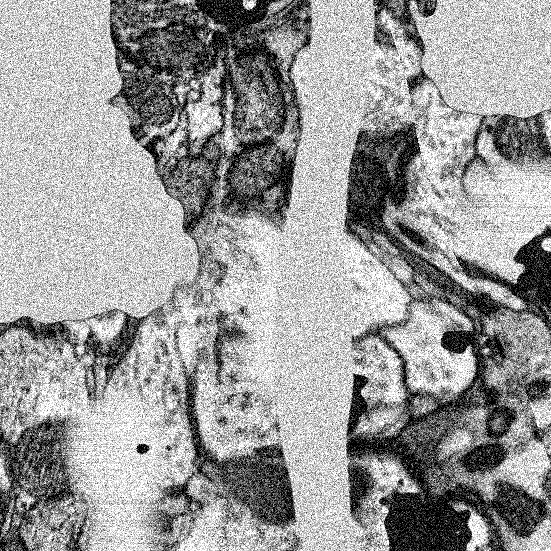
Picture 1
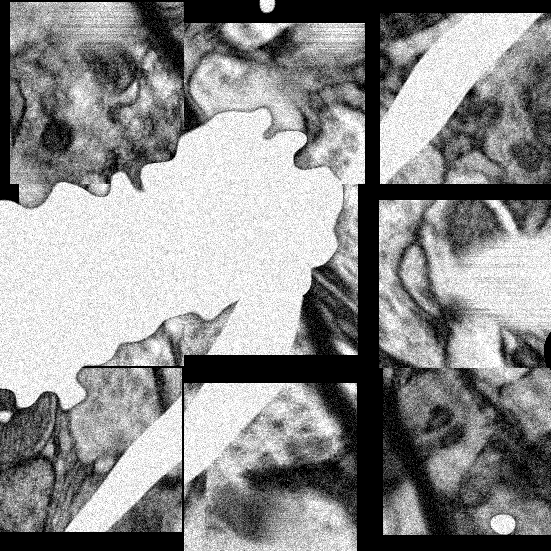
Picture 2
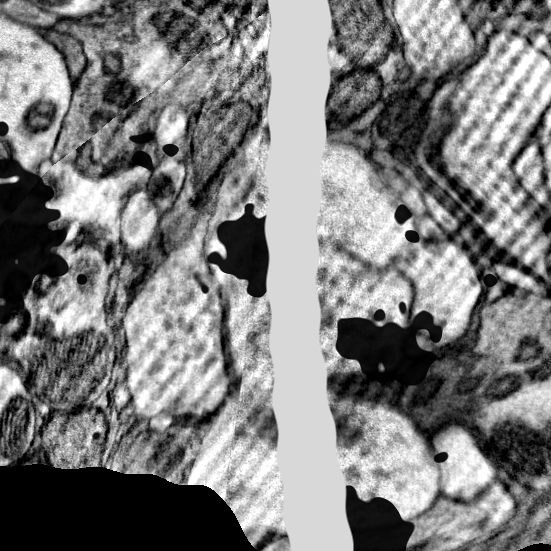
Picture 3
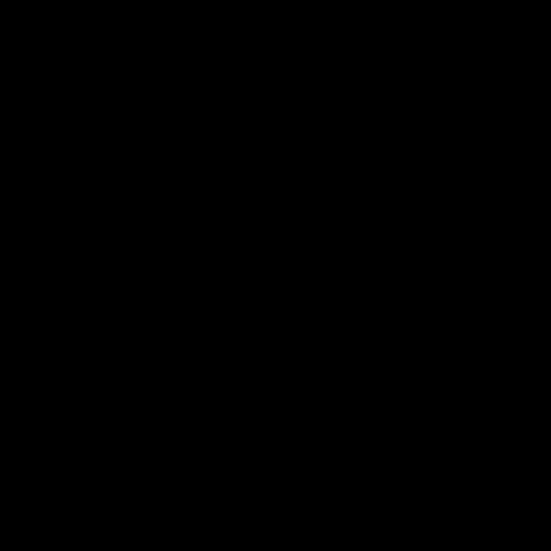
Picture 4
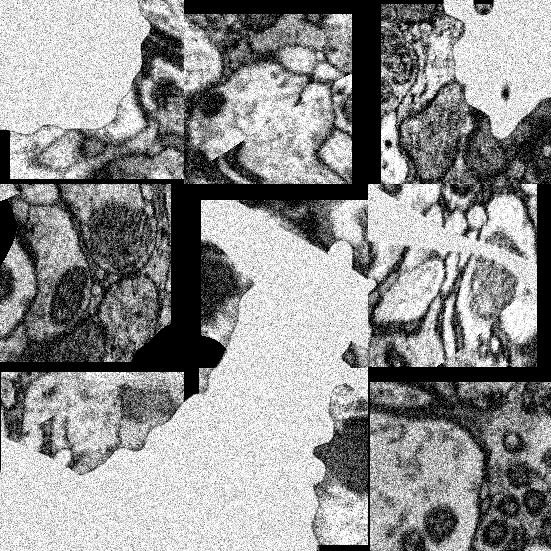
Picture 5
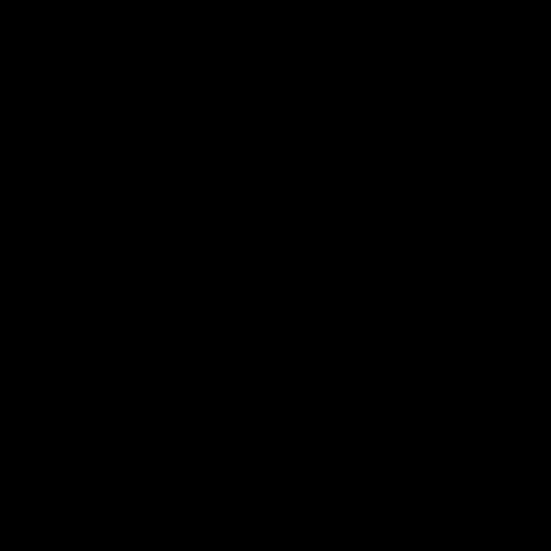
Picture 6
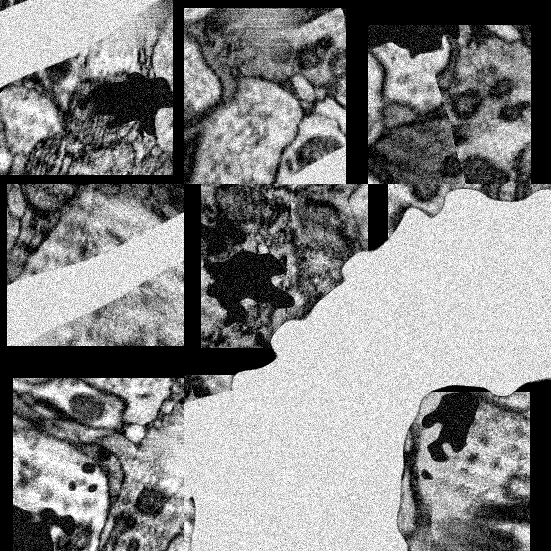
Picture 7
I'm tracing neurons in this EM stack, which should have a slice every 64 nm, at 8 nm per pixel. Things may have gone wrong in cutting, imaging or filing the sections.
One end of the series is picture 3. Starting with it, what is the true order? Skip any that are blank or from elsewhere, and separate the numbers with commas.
3, 2, 7, 1, 5

